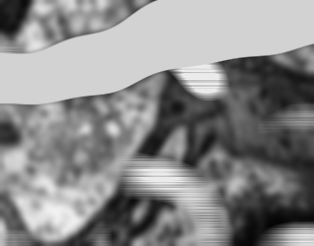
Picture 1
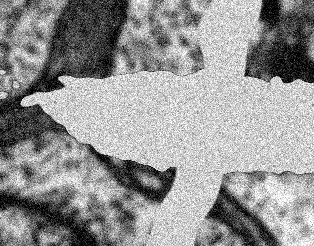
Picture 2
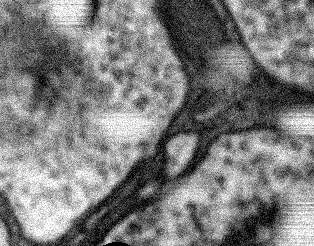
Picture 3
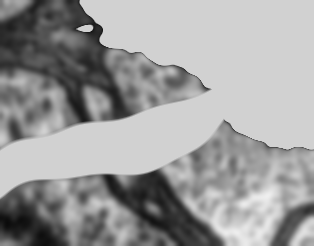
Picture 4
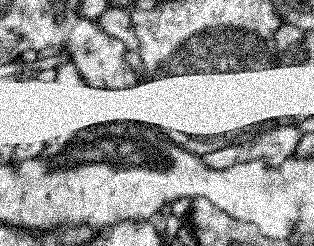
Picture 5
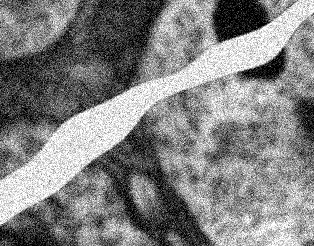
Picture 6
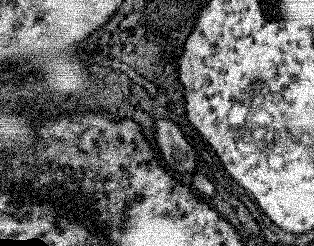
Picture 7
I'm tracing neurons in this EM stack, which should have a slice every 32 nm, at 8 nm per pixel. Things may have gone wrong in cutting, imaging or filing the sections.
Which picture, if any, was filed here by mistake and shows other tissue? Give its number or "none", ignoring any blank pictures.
5

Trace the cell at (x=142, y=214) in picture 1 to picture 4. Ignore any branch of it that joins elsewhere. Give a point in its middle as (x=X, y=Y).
(x=153, y=210)

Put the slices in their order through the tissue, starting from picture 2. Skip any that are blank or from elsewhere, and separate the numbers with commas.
2, 3, 4, 6, 7, 1

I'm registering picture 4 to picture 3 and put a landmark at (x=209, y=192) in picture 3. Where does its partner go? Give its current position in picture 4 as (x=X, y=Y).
(x=86, y=197)

